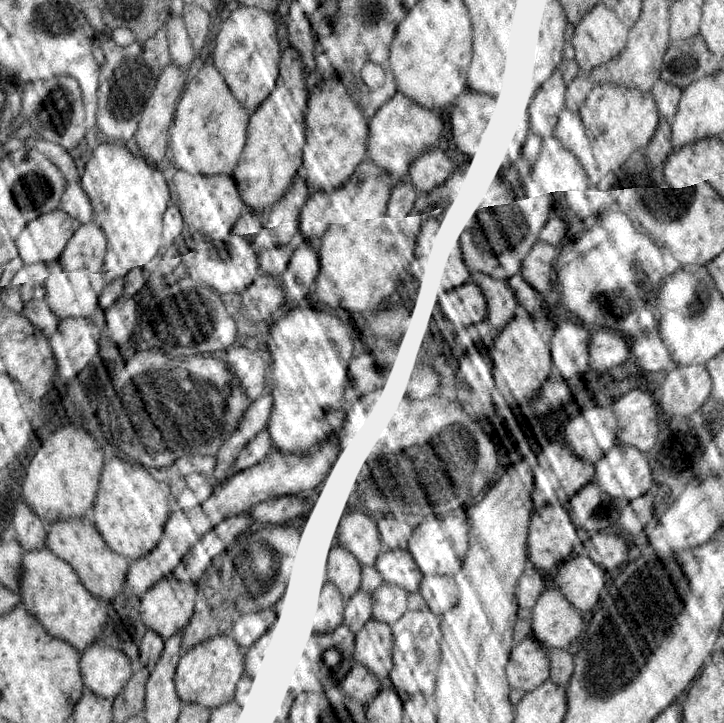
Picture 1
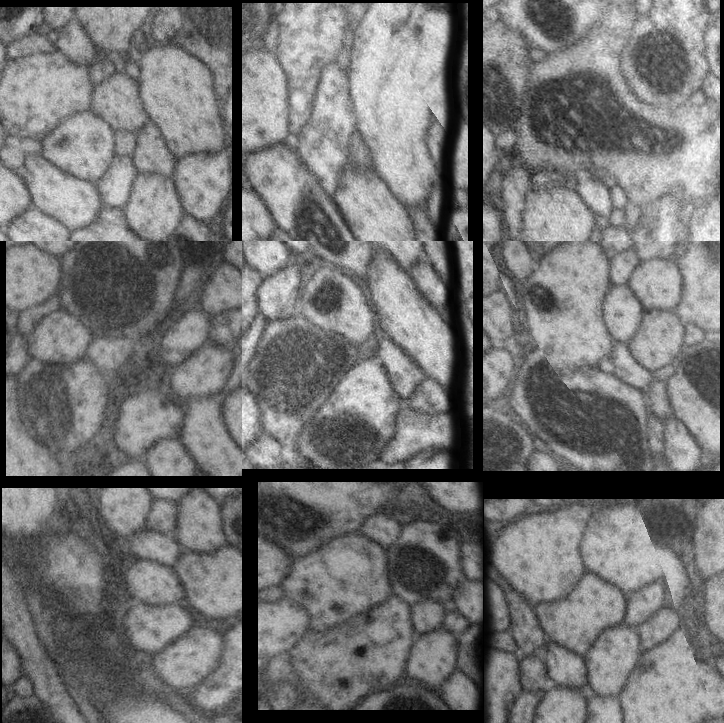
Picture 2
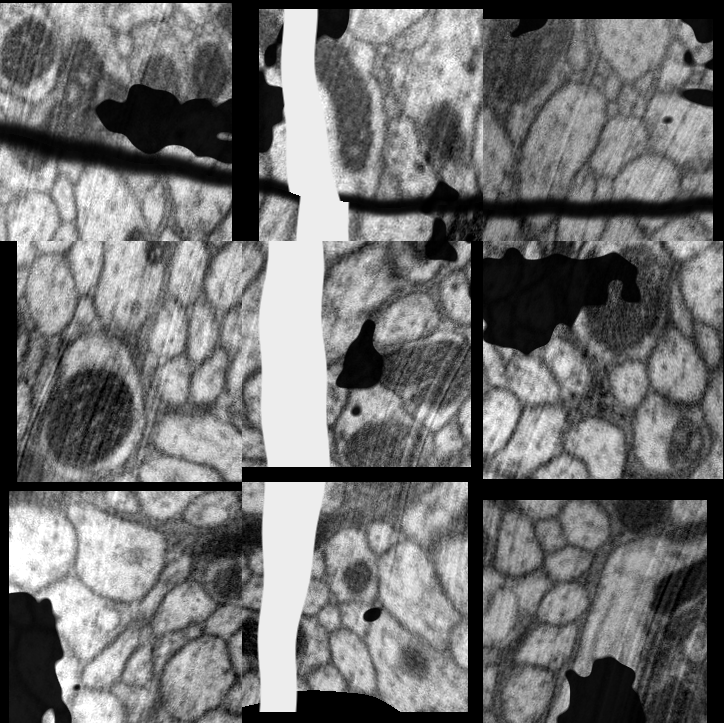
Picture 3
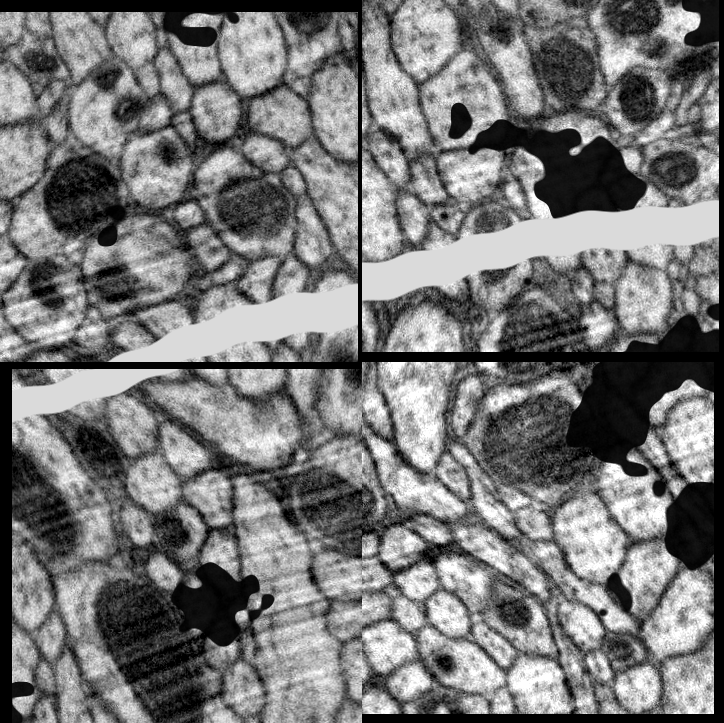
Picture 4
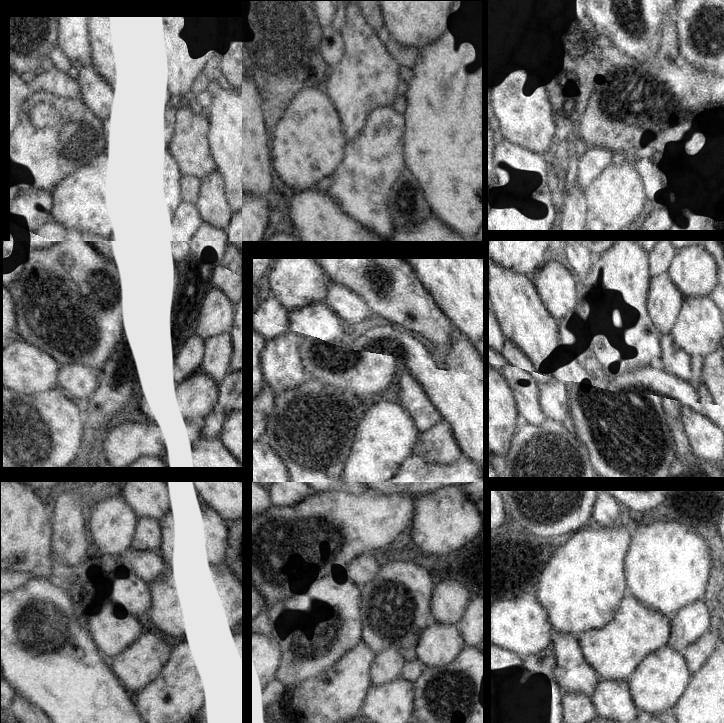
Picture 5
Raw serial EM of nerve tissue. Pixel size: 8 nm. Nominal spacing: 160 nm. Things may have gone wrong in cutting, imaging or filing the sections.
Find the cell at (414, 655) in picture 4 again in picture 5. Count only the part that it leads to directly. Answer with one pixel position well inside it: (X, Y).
(391, 707)

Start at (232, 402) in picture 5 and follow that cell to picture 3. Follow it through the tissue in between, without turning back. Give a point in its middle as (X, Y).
(492, 364)

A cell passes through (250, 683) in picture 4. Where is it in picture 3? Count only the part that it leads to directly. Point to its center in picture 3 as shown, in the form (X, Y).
(526, 695)

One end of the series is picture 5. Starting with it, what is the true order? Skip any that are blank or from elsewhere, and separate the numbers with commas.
5, 2, 3, 1, 4

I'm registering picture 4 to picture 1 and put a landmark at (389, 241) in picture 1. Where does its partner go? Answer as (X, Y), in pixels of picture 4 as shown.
(342, 234)

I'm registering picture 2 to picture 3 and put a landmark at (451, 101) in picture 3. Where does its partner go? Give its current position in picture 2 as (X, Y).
(304, 46)

